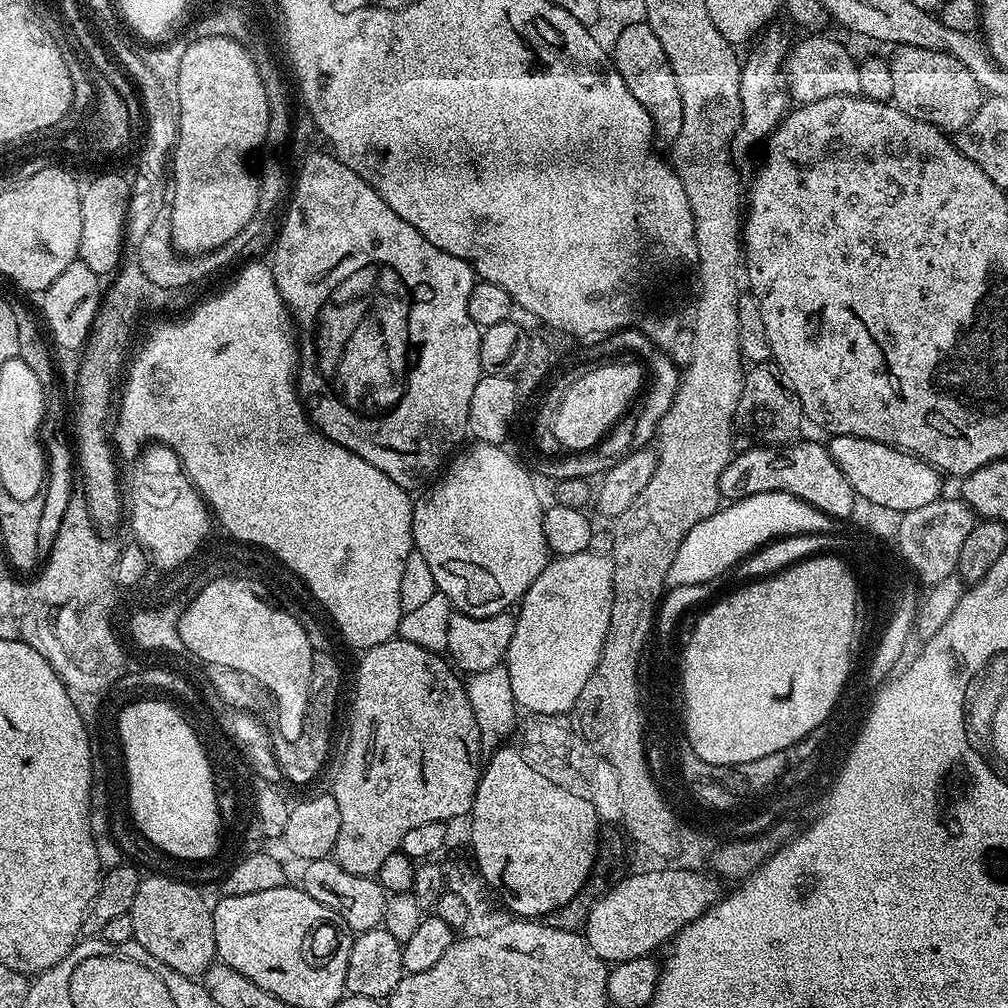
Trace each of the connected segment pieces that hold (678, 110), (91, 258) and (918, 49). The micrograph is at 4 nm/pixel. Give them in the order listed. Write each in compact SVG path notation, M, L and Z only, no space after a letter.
M647 22L626 26L610 55L612 65L622 74L622 82L626 82L626 90L630 90L630 94L642 102L646 114L650 114L655 139L661 140L664 146L671 146L682 130L682 98L666 50L662 50L662 42L658 42L654 30L650 30Z
M116 172L96 174L93 185L88 188L86 205L82 207L82 242L80 243L79 260L86 262L90 270L101 278L115 273L122 264L124 251L125 221L129 216L130 192L128 180Z
M901 44L887 61L894 86L891 103L901 108L918 122L933 124L949 134L955 134L980 109L982 89L980 83L954 58L938 50L922 50L922 46Z

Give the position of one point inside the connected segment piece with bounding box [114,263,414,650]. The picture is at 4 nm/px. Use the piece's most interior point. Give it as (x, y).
(219, 387)

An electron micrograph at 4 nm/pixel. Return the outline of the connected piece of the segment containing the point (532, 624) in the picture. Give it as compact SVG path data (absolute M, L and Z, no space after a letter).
M597 550L549 559L518 605L516 629L506 655L510 690L528 714L568 714L576 707L582 686L594 674L614 598L614 566L611 555Z

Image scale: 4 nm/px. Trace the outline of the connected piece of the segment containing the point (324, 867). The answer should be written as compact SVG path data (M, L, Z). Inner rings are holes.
M335 858L308 861L302 887L306 894L310 894L310 898L314 898L314 902L322 902L322 906L334 910L334 914L338 914L338 918L353 934L381 927L384 923L389 893L384 891L379 879L350 874L350 870L342 870Z

